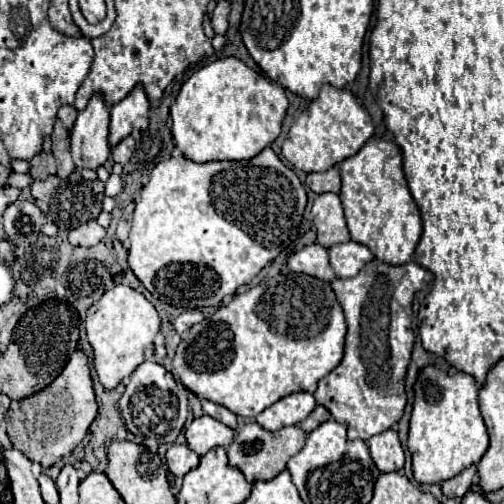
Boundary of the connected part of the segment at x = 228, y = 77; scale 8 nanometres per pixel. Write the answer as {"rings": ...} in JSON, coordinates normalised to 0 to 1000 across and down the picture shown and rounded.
{"rings":[[[472,115],[429,119],[385,143],[337,210],[349,294],[381,321],[496,317],[536,290],[571,218],[563,175],[496,139]]]}

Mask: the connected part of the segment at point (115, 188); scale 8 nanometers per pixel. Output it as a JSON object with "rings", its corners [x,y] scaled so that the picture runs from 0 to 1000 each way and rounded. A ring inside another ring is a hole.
{"rings":[[[218,345],[214,361],[210,361],[210,377],[206,377],[206,385],[218,389],[218,393],[230,393],[238,381],[242,381],[242,357],[238,357],[238,349]]]}

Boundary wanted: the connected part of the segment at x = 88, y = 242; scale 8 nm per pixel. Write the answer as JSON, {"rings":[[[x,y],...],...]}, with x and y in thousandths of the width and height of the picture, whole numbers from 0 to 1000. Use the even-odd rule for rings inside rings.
{"rings":[[[183,437],[183,440],[171,440],[167,448],[155,448],[155,452],[139,456],[135,460],[135,480],[143,488],[175,492],[175,488],[190,488],[206,468],[210,468],[210,456]]]}

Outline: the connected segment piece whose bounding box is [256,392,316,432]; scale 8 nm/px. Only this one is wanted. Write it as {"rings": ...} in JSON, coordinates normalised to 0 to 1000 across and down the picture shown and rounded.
{"rings":[[[611,778],[575,782],[552,794],[548,802],[540,802],[536,810],[528,810],[520,821],[512,821],[508,837],[536,857],[567,845],[587,845],[623,813],[623,806],[627,806],[627,794],[619,782]]]}

